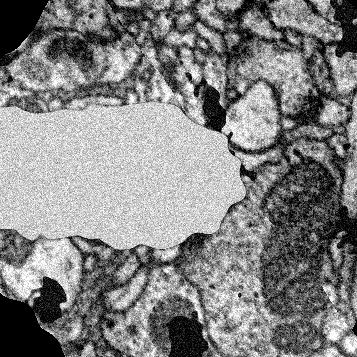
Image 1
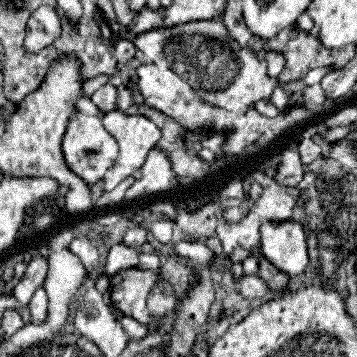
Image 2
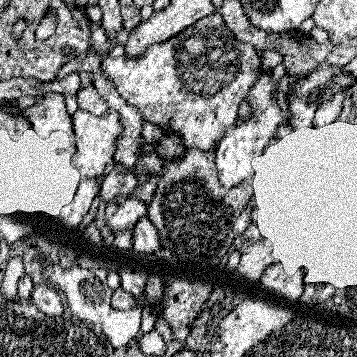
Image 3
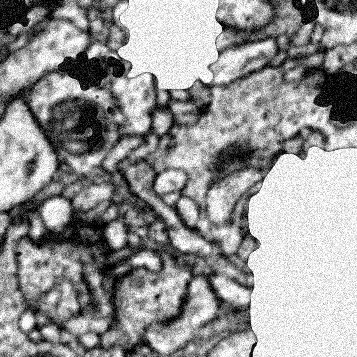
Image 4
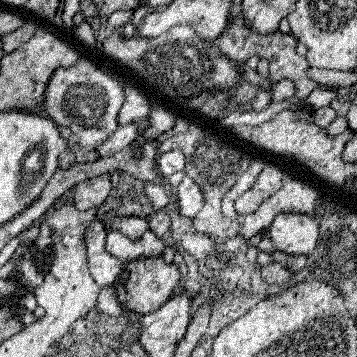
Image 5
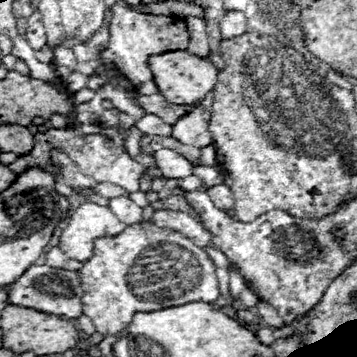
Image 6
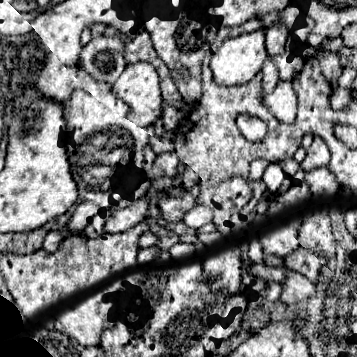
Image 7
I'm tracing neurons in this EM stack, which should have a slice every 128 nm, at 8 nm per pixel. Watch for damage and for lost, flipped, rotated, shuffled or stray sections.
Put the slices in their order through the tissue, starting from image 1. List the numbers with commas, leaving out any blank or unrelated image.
1, 6, 7, 4, 5, 2, 3

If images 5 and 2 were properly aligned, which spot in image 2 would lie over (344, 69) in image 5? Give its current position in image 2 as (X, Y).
(356, 54)

